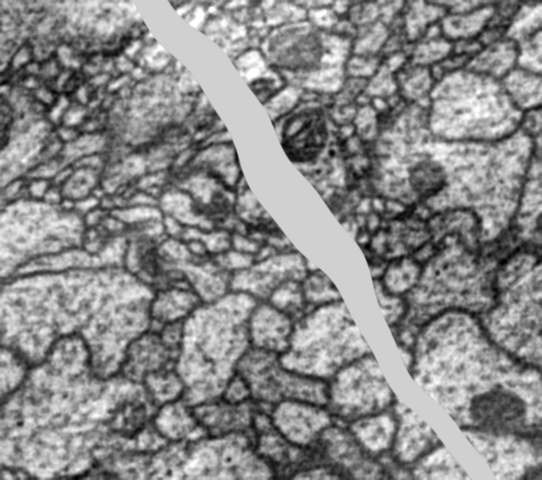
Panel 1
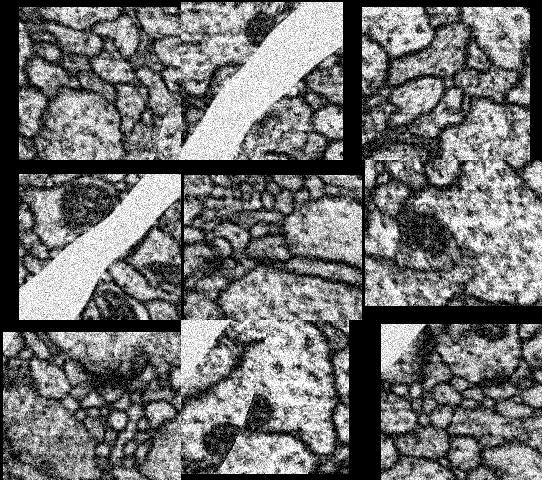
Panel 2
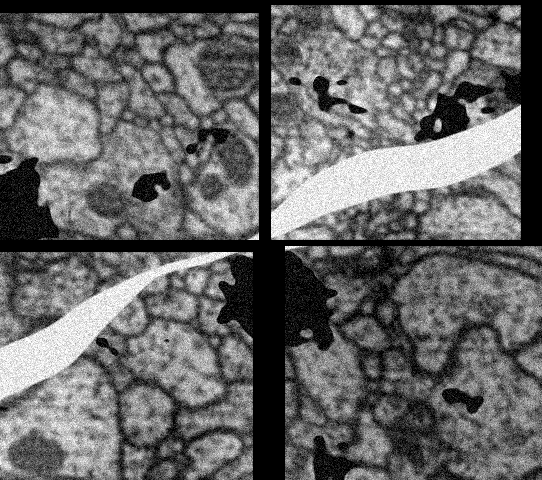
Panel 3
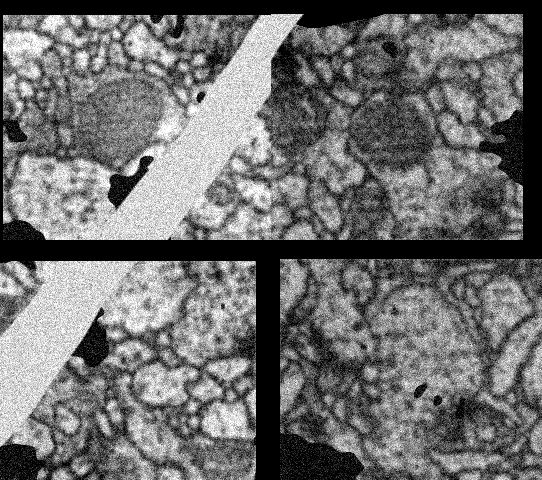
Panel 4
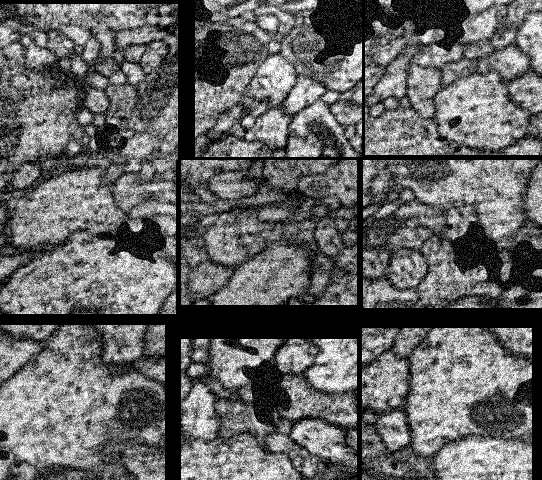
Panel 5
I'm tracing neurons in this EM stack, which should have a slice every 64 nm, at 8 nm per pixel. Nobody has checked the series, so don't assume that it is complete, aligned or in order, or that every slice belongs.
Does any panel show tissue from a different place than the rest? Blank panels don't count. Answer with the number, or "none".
4

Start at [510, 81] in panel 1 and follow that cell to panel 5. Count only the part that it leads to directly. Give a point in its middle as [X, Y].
[538, 96]

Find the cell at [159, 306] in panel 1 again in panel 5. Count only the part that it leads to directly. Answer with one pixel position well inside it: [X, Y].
[205, 280]

